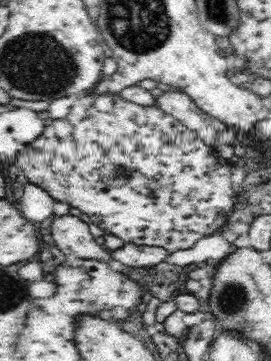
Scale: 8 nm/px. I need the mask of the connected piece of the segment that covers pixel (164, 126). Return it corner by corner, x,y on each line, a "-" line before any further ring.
119,93
116,94
84,94
80,100
70,108
65,117
61,119
50,120
40,136
29,142
18,154
18,166
24,171
26,179
33,184
38,184
48,194
58,202
68,203
71,208
78,208
84,214
92,219
101,229
108,233
120,237
124,243
136,244
140,246
157,246
164,247
168,252
175,250
186,250
192,248
198,240
212,236
227,222
229,214
234,210
235,200
233,185
230,181
230,164
229,160
222,158
214,146
207,145
203,139
187,126
180,124
180,121
158,108
150,106
140,106
133,102
124,100

